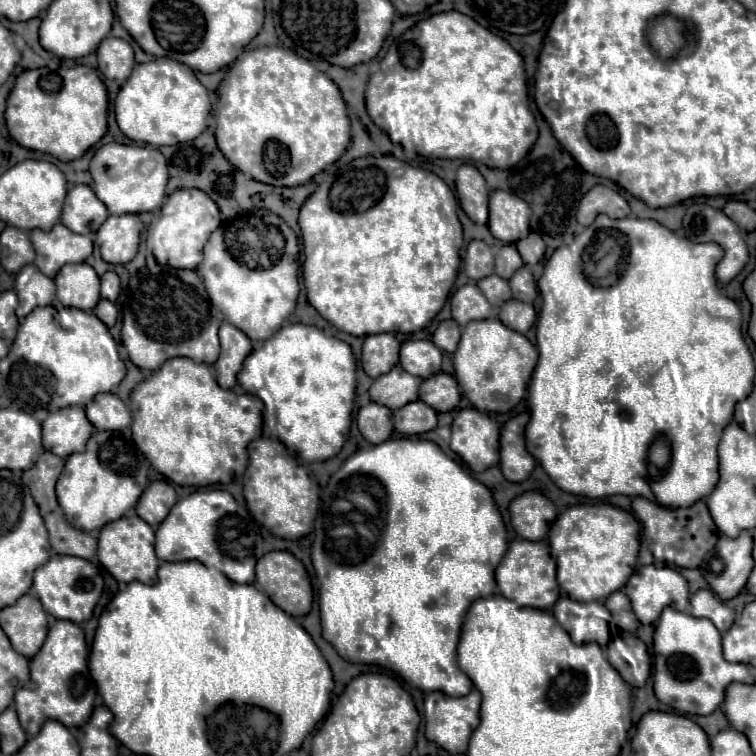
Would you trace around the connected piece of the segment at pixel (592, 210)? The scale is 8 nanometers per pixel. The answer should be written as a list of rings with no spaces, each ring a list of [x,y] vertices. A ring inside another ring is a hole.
[[[598,184],[580,200],[576,220],[582,226],[590,226],[596,214],[608,214],[610,218],[626,218],[630,214],[630,206],[616,190]]]

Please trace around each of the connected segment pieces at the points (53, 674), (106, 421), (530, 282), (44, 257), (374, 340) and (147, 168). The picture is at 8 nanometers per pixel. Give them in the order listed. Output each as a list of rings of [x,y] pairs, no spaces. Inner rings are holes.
[[[56,620],[50,626],[44,646],[30,660],[30,680],[34,688],[20,688],[14,696],[20,726],[24,726],[26,734],[38,734],[46,720],[58,720],[68,728],[84,726],[88,722],[96,698],[96,684],[88,672],[88,648],[78,624]]]
[[[96,394],[86,406],[86,416],[98,430],[122,430],[130,426],[130,410],[116,394]]]
[[[524,266],[520,268],[510,280],[510,290],[512,290],[512,296],[520,302],[534,302],[534,298],[538,296],[538,290],[536,290],[536,282],[530,274],[530,270]]]
[[[62,222],[48,232],[32,230],[30,238],[36,250],[34,264],[48,278],[54,278],[64,264],[84,262],[92,254],[92,240],[68,230]]]
[[[370,334],[364,338],[362,346],[362,368],[370,378],[386,374],[398,362],[400,342],[394,334]]]
[[[104,144],[96,150],[90,162],[92,190],[106,204],[110,214],[140,214],[158,210],[164,202],[164,190],[168,182],[166,158],[158,150],[124,146],[124,144]]]

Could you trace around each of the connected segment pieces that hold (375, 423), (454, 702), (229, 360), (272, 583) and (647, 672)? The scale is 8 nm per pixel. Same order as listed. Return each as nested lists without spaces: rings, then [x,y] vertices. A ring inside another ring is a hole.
[[[368,402],[358,410],[358,430],[370,444],[386,442],[392,434],[392,414],[386,406]]]
[[[476,688],[470,694],[454,698],[444,692],[430,692],[424,702],[424,716],[426,716],[426,738],[448,750],[450,754],[462,754],[468,748],[468,738],[472,730],[478,726],[478,712],[480,712],[480,692]]]
[[[224,322],[220,326],[220,356],[214,362],[214,370],[216,370],[216,380],[220,386],[224,388],[234,388],[236,386],[236,374],[242,368],[244,358],[250,354],[252,350],[252,342],[248,340],[248,336],[238,330],[236,326]]]
[[[268,552],[264,554],[256,564],[256,580],[264,594],[270,596],[270,600],[282,608],[290,616],[306,616],[312,608],[312,586],[310,576],[304,570],[302,562],[296,560],[290,552]]]
[[[623,632],[606,646],[608,662],[632,687],[643,687],[651,676],[652,657],[636,635]]]

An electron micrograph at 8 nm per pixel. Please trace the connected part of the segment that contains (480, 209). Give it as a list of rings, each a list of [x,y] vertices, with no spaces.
[[[462,164],[456,172],[456,192],[462,210],[476,224],[488,222],[488,188],[484,176],[472,164]]]

